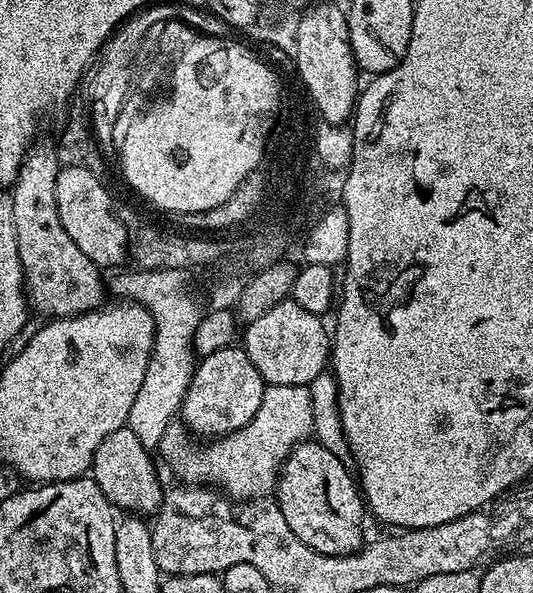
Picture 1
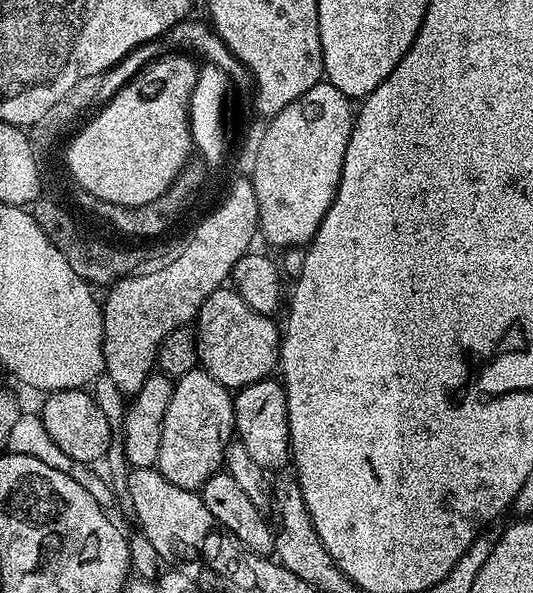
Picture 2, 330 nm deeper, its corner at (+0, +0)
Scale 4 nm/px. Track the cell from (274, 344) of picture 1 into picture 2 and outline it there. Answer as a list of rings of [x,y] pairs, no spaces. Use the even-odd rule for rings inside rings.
[[[231,287],[214,290],[214,294],[202,302],[194,321],[199,367],[229,390],[239,390],[250,383],[269,379],[280,363],[282,332],[274,321],[272,316],[250,310]]]

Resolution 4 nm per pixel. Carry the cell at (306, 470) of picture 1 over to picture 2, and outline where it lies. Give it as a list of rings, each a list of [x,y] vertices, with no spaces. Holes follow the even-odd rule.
[[[274,378],[250,383],[235,393],[233,404],[235,406],[234,430],[238,442],[249,451],[250,458],[268,470],[286,464],[290,458],[291,440],[288,399],[285,397],[283,385]]]

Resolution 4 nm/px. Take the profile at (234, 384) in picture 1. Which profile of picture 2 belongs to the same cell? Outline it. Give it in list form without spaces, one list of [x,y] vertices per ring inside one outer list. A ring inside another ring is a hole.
[[[199,366],[173,383],[170,406],[166,406],[166,418],[162,422],[162,446],[158,446],[156,468],[167,480],[174,482],[174,486],[199,490],[215,472],[221,471],[228,445],[234,440],[233,397],[233,393],[222,386],[222,382],[218,382]]]

